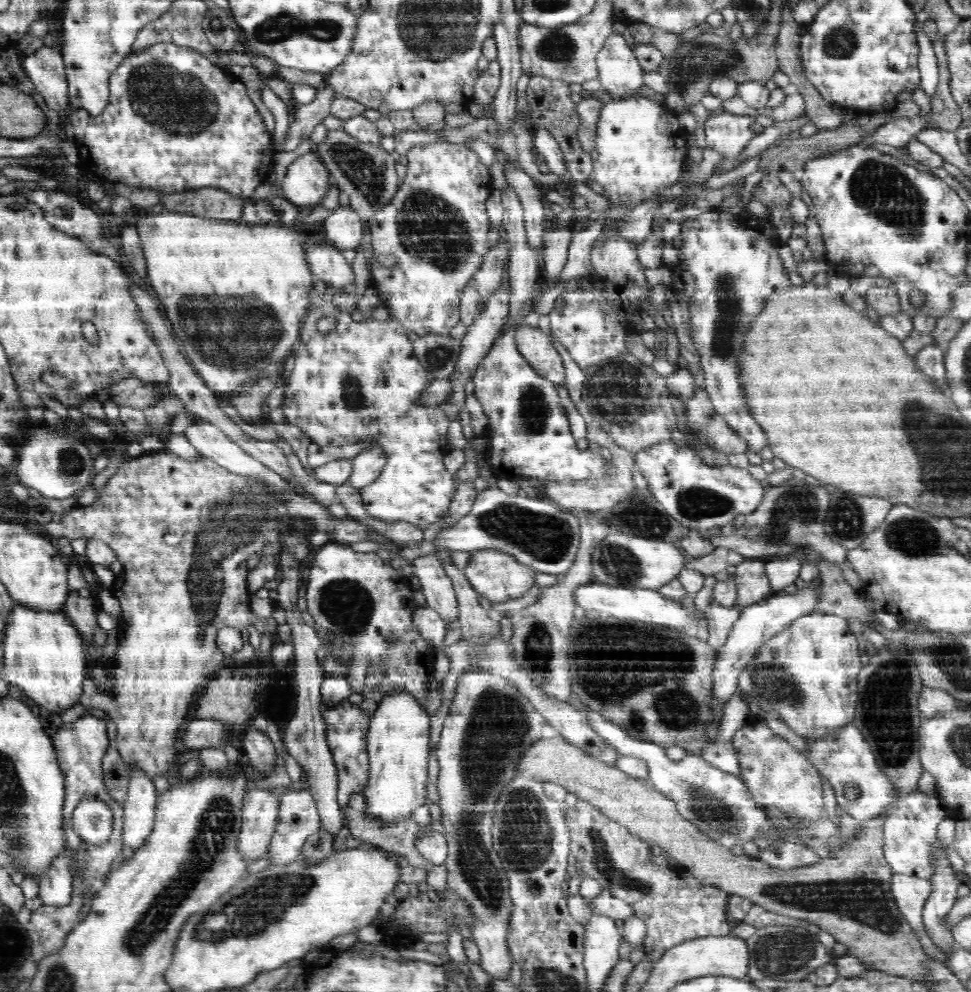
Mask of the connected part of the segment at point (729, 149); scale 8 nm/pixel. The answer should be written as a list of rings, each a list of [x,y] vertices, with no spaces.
[[[718,114],[712,116],[706,124],[706,143],[708,148],[722,152],[726,158],[741,155],[757,136],[752,130],[756,122],[752,116],[736,116],[736,114]]]

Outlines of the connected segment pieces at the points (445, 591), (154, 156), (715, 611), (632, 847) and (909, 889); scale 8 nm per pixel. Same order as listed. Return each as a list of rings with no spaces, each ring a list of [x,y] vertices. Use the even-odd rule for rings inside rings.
[[[437,553],[418,557],[413,560],[413,575],[420,579],[422,593],[429,608],[437,610],[451,628],[443,640],[444,649],[460,642],[462,628],[459,622],[459,609],[454,591],[454,584],[446,576]]]
[[[161,42],[150,45],[144,50],[132,51],[110,75],[109,101],[106,109],[100,114],[93,115],[86,109],[71,108],[69,119],[72,130],[74,130],[74,145],[77,148],[79,165],[86,173],[101,181],[108,182],[108,184],[122,183],[141,190],[154,188],[154,190],[160,190],[164,194],[168,192],[168,195],[170,192],[184,192],[190,188],[214,186],[214,188],[222,188],[222,190],[230,192],[232,196],[247,200],[258,186],[268,180],[269,168],[272,168],[274,164],[272,159],[276,153],[276,146],[274,145],[273,134],[266,129],[266,124],[258,108],[248,95],[246,85],[240,78],[231,76],[226,69],[214,65],[204,53],[198,52],[196,48],[186,48],[173,42]]]
[[[712,600],[710,605],[707,607],[709,609],[709,628],[708,631],[710,636],[708,637],[707,644],[717,652],[717,658],[720,654],[720,648],[726,644],[726,639],[732,633],[733,625],[739,620],[740,611],[735,608],[726,608],[721,606],[718,602]]]
[[[580,799],[576,810],[568,810],[563,820],[568,820],[570,854],[584,866],[584,875],[588,874],[596,879],[603,890],[610,891],[616,898],[630,903],[634,914],[646,923],[647,929],[643,938],[645,948],[666,952],[677,943],[682,944],[684,941],[703,936],[726,936],[733,929],[733,923],[727,914],[727,904],[731,896],[728,892],[706,881],[700,881],[685,869],[680,870],[678,874],[676,870],[668,870],[669,866],[652,864],[652,852],[648,843],[634,836],[625,825],[618,824],[612,817],[606,816],[590,801]]]
[[[893,874],[891,879],[891,888],[894,900],[897,901],[898,911],[916,933],[924,952],[929,957],[934,956],[948,967],[946,954],[931,940],[923,924],[923,908],[928,895],[932,892],[932,887],[930,879],[920,879],[916,876]]]

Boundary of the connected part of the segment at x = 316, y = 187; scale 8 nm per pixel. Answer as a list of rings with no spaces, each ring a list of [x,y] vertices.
[[[312,151],[298,156],[288,166],[284,180],[277,185],[286,200],[307,211],[324,200],[329,190],[329,176],[323,162]]]

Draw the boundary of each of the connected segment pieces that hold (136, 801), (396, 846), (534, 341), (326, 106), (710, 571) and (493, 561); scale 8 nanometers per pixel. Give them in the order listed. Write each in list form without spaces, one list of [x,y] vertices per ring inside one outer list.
[[[139,769],[132,774],[128,772],[128,778],[122,840],[124,846],[139,849],[151,835],[155,823],[158,791]]]
[[[349,806],[341,808],[341,813],[352,838],[362,842],[369,841],[380,850],[399,854],[403,856],[406,865],[424,869],[428,873],[435,866],[424,859],[422,853],[414,846],[416,832],[421,828],[415,821],[406,819],[394,824],[379,824]]]
[[[520,326],[513,333],[515,346],[540,376],[556,385],[565,383],[566,363],[539,327]]]
[[[330,85],[317,92],[316,99],[311,104],[297,104],[296,110],[293,112],[296,119],[288,128],[288,134],[286,134],[288,138],[284,138],[280,152],[293,152],[304,140],[310,139],[316,124],[322,123],[324,118],[331,114],[331,103],[335,94],[335,90]]]
[[[715,547],[710,554],[695,557],[695,559],[684,564],[684,568],[696,570],[704,576],[716,575],[718,572],[727,569],[732,570],[740,564],[744,558],[740,553],[728,548]]]
[[[472,549],[466,568],[463,570],[466,579],[476,590],[476,593],[488,599],[490,603],[503,603],[522,597],[535,585],[534,576],[537,573],[536,569],[522,564],[512,553],[506,553],[500,549]]]

